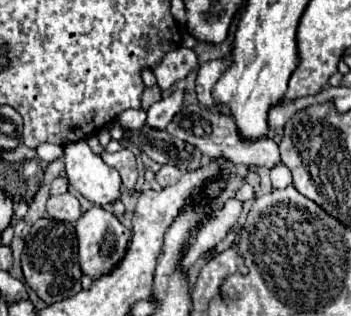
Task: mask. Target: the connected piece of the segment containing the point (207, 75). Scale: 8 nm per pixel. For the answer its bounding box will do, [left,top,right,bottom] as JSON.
[196,60,228,108]

